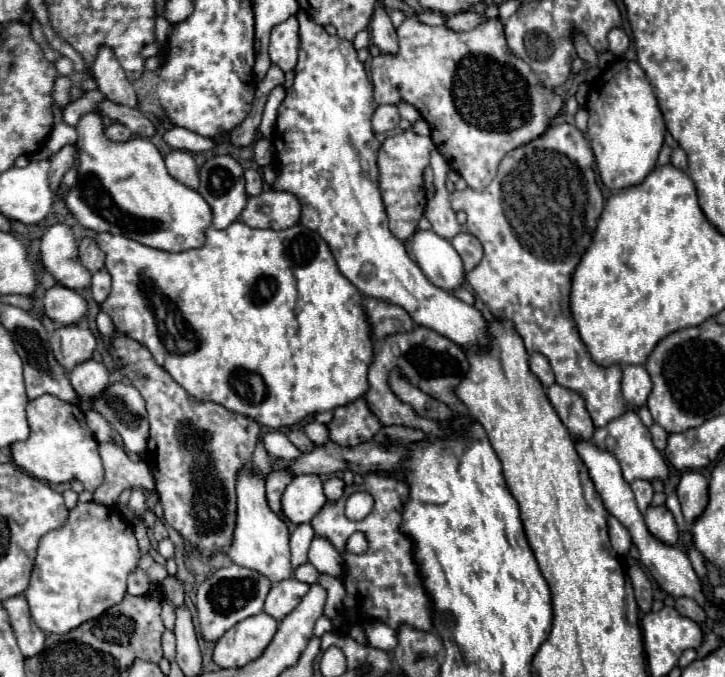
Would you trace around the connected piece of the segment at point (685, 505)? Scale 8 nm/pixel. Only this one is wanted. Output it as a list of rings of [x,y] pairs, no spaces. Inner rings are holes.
[[[688,472],[682,476],[676,488],[678,500],[682,504],[682,512],[688,524],[694,524],[708,504],[708,482],[698,472]]]

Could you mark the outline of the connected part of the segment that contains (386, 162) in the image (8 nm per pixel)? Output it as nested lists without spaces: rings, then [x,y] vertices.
[[[412,128],[390,136],[378,150],[378,170],[380,170],[380,192],[386,204],[390,230],[398,240],[406,240],[416,232],[418,220],[426,206],[426,190],[422,182],[424,168],[430,164],[430,152],[434,142],[426,136],[416,134]]]

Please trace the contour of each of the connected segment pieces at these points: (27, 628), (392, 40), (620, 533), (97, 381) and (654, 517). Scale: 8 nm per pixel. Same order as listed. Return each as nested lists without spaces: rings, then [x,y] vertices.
[[[12,596],[12,598],[4,600],[2,604],[8,610],[10,624],[12,624],[16,638],[18,638],[18,646],[20,646],[22,654],[26,658],[38,654],[44,648],[46,634],[34,624],[30,610],[28,610],[28,604],[26,604],[26,598],[24,596]]]
[[[378,4],[372,14],[370,22],[370,32],[374,44],[380,48],[380,52],[396,52],[398,50],[398,38],[396,38],[396,28],[390,22],[390,14],[384,4]]]
[[[608,516],[608,534],[610,534],[610,542],[616,554],[626,556],[632,546],[632,538],[630,538],[630,532],[614,516]]]
[[[86,360],[70,372],[70,382],[78,394],[86,398],[98,396],[98,392],[102,392],[108,384],[108,370],[102,362]]]
[[[658,506],[658,508],[648,508],[644,514],[646,526],[650,530],[650,534],[668,544],[668,546],[676,546],[678,544],[678,526],[674,522],[674,516],[670,514],[670,510],[666,506]]]

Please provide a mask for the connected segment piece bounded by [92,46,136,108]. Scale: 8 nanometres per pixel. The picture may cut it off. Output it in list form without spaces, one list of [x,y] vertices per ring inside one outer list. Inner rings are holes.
[[[100,46],[96,60],[92,64],[92,76],[98,84],[98,90],[114,100],[116,104],[124,104],[134,108],[136,106],[136,92],[134,86],[126,80],[126,74],[122,72],[122,66],[118,64],[112,48]]]

